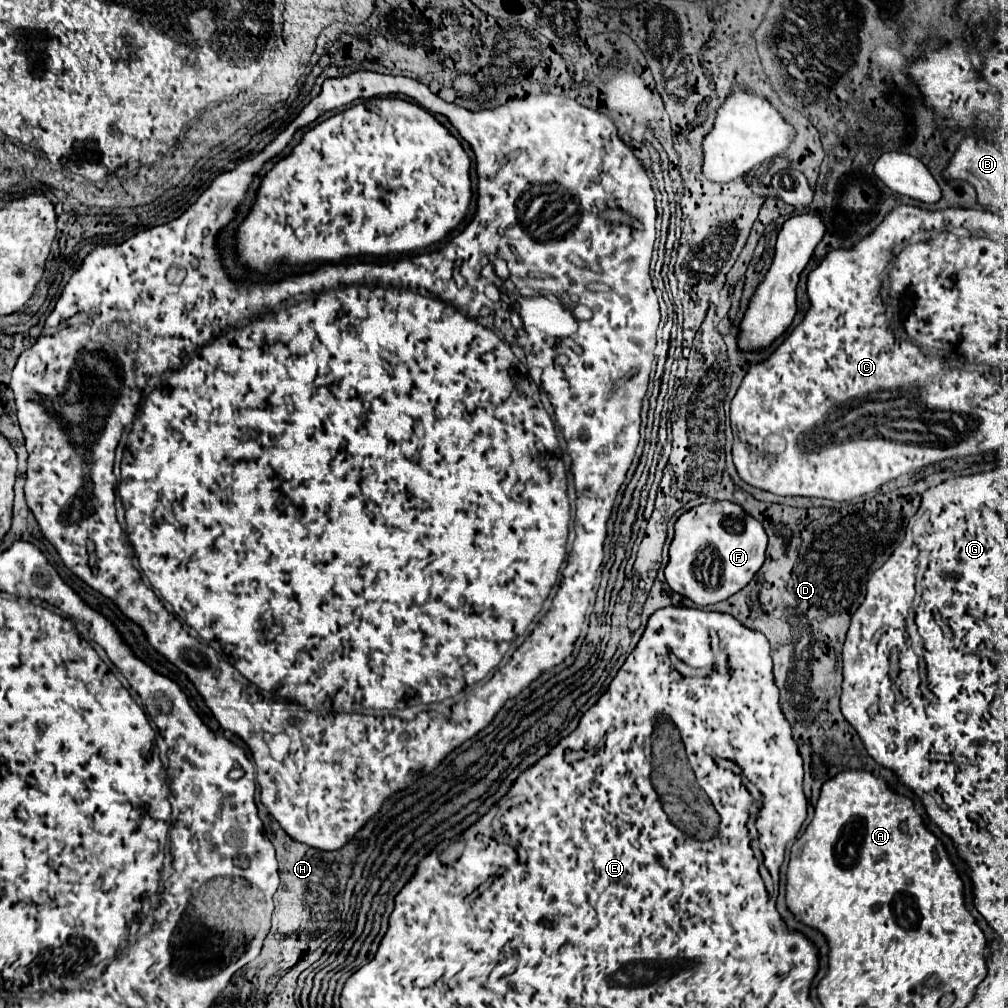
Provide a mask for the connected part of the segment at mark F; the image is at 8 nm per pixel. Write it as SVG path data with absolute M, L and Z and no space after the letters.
M712 502L692 508L682 514L676 522L676 536L670 546L670 562L666 566L666 582L680 596L692 600L698 606L712 606L716 602L728 600L732 594L740 592L762 568L766 558L766 532L758 520L746 516L746 512L732 502Z

